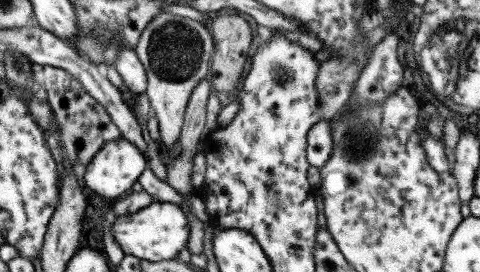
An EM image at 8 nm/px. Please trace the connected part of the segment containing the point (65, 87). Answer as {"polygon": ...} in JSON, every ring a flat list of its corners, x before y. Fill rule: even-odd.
{"polygon":[[43,65,43,88,48,94,48,104,54,112,54,122,60,130,60,145,65,158,81,173,96,152,109,141,122,138,122,132,111,120,107,109,93,98,69,72,51,65]]}

